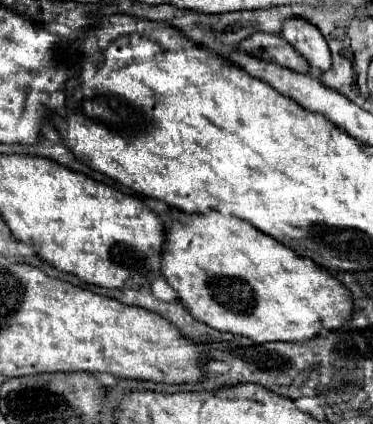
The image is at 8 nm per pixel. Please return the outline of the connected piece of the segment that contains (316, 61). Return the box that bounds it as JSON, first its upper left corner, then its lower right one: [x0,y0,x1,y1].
[281,17,331,71]

